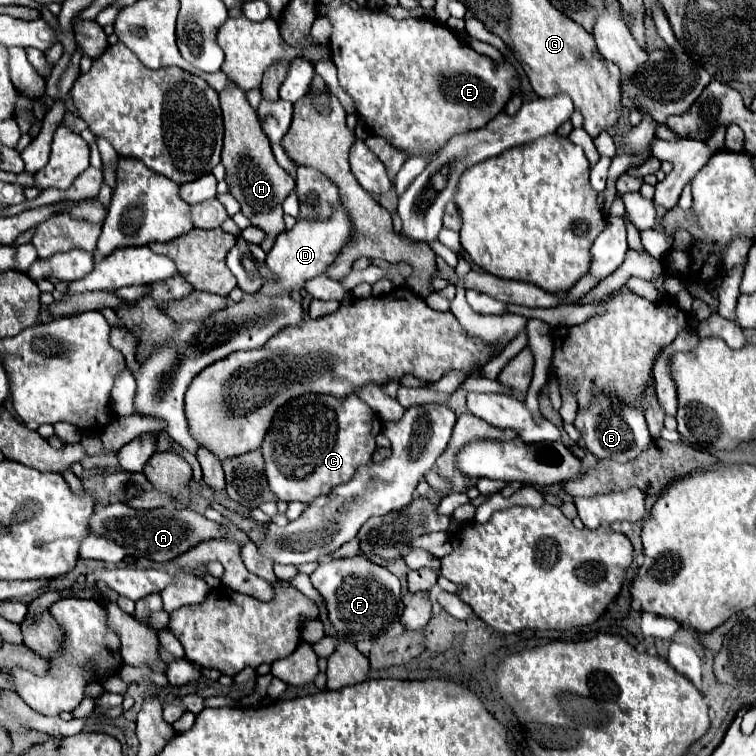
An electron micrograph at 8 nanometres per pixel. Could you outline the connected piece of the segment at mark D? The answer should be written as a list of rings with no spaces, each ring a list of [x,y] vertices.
[[[341,203],[325,221],[297,221],[293,229],[277,237],[273,249],[267,253],[265,263],[271,271],[271,279],[267,279],[267,283],[263,283],[263,287],[255,295],[263,295],[263,291],[267,291],[269,295],[301,291],[305,287],[305,281],[325,273],[325,269],[335,261],[347,239],[351,239],[351,231],[351,221]]]

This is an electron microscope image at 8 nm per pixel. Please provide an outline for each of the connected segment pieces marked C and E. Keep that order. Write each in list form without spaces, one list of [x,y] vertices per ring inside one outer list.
[[[355,393],[345,399],[333,399],[331,395],[303,395],[289,401],[277,411],[273,425],[267,431],[265,441],[261,445],[269,489],[277,495],[277,499],[287,503],[289,501],[311,503],[315,497],[327,495],[333,487],[347,483],[359,465],[371,461],[379,429],[381,429],[379,417]]]
[[[349,5],[337,7],[327,17],[331,19],[331,25],[333,25],[333,35],[331,35],[331,43],[329,43],[331,61],[335,63],[335,67],[339,71],[339,83],[341,83],[341,87],[355,101],[357,113],[365,119],[365,123],[371,129],[371,133],[387,139],[395,149],[405,151],[411,157],[427,157],[427,155],[433,155],[437,149],[441,149],[445,145],[445,141],[449,137],[459,135],[459,133],[469,131],[469,129],[475,129],[475,127],[483,127],[487,121],[491,121],[497,113],[501,113],[505,109],[507,101],[513,97],[515,83],[517,83],[517,91],[519,91],[519,75],[517,75],[513,63],[509,63],[509,61],[493,61],[493,59],[489,59],[489,57],[473,51],[461,37],[457,37],[451,29],[447,29],[441,23],[435,25],[433,21],[427,21],[427,19],[403,19],[403,21],[397,21],[397,19],[385,15],[383,11],[369,11],[365,7],[361,7],[361,9],[355,11]]]

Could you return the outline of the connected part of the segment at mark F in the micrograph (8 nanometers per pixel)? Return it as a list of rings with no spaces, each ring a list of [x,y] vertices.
[[[325,557],[311,575],[311,583],[321,593],[329,623],[337,629],[337,635],[347,637],[353,643],[363,639],[377,639],[379,631],[381,633],[389,631],[403,613],[399,579],[365,557],[351,557],[351,559]]]

